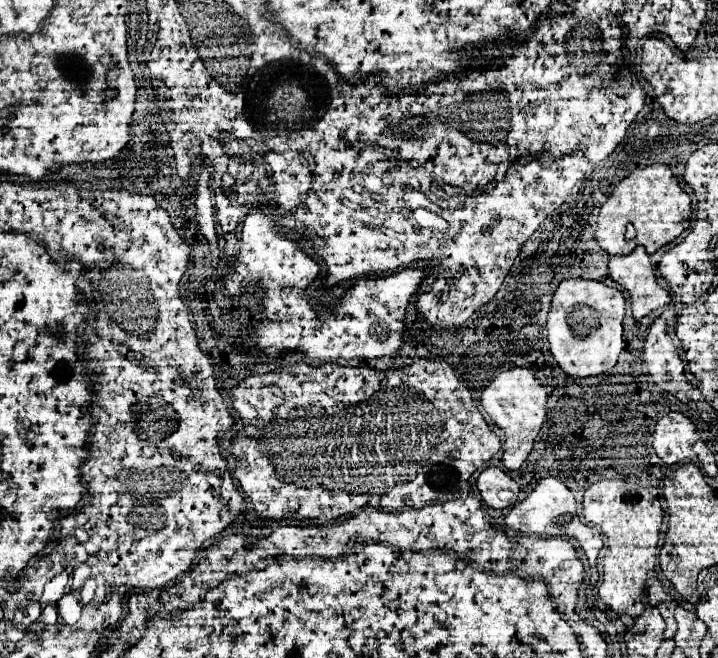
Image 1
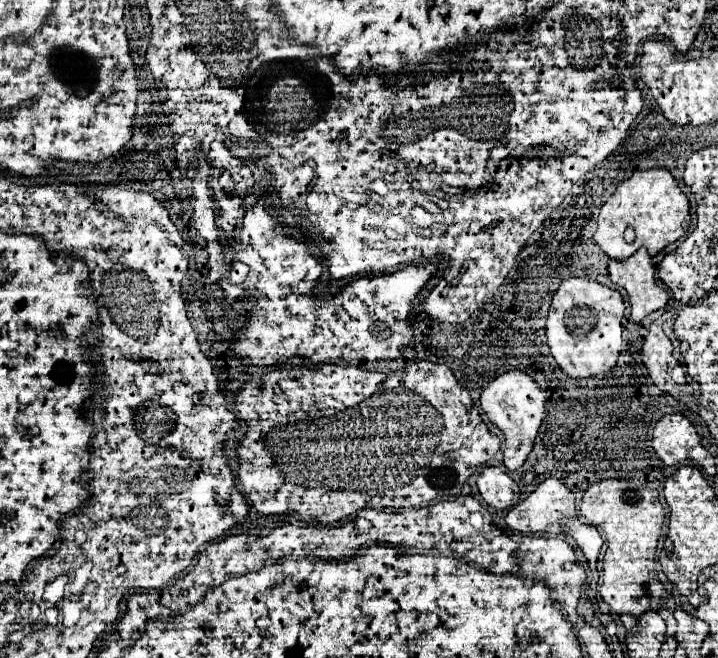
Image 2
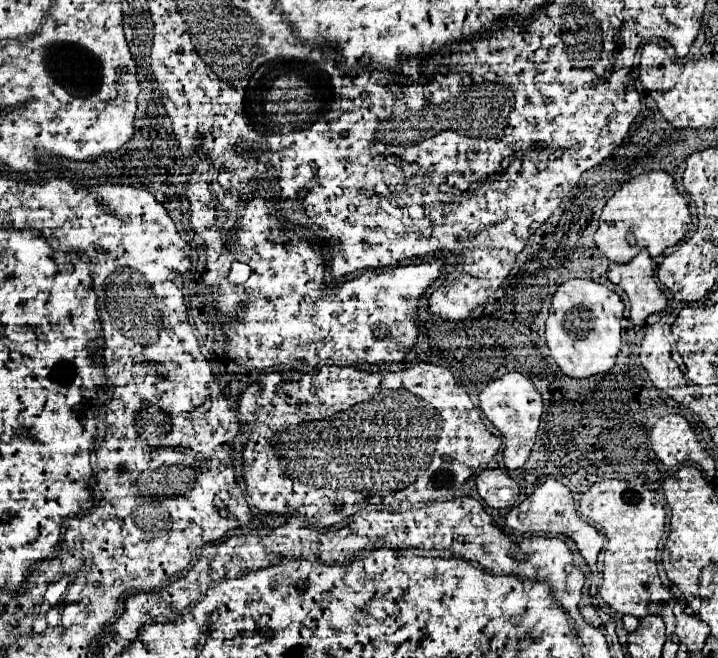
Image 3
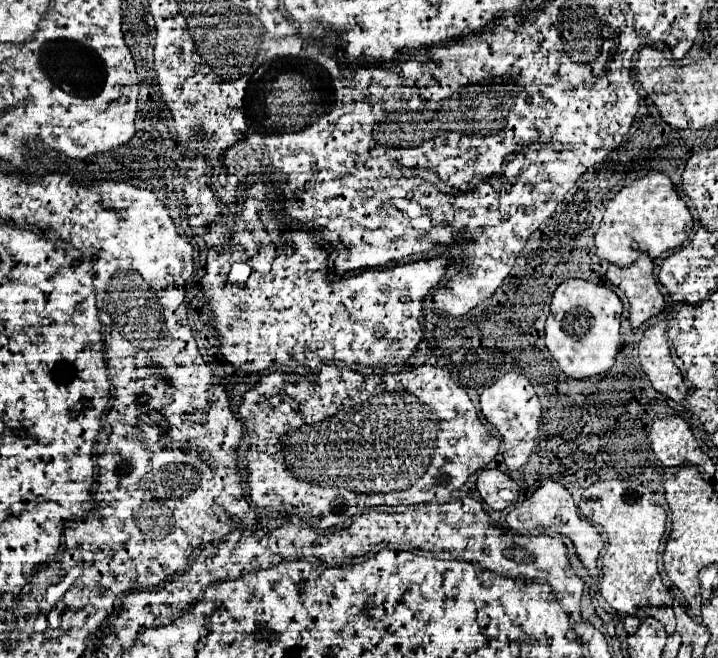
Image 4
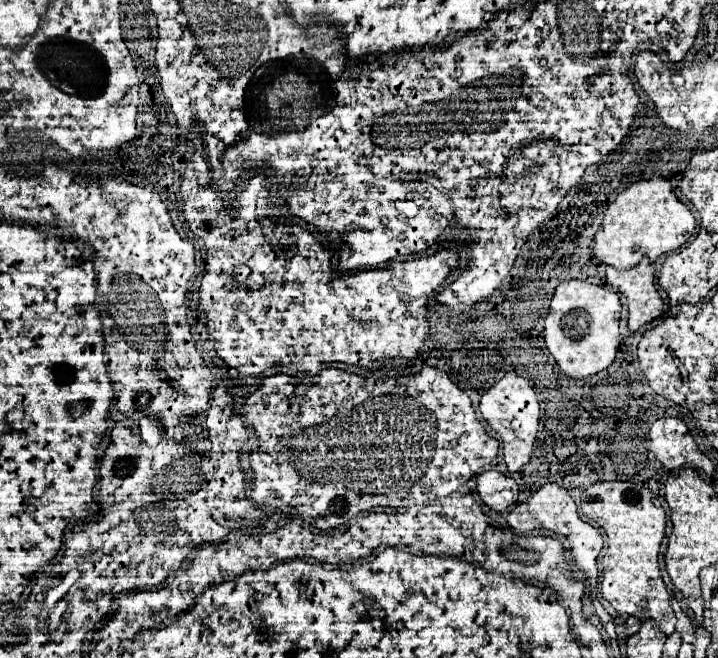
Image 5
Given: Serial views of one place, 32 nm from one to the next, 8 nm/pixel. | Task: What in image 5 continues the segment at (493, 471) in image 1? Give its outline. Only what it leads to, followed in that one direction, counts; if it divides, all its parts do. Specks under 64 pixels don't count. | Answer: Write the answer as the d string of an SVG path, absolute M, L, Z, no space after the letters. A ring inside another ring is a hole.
M496 470L482 472L476 484L478 484L478 494L482 502L494 512L502 512L508 506L518 502L518 484Z

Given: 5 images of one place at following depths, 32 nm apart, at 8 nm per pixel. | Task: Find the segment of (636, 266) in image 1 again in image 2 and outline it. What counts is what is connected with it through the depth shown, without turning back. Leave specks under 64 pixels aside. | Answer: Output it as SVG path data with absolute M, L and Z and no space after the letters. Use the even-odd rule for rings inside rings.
M640 248L628 260L612 260L608 266L610 280L624 288L630 298L632 320L640 324L650 312L668 304L668 294L656 282L656 270L652 258Z

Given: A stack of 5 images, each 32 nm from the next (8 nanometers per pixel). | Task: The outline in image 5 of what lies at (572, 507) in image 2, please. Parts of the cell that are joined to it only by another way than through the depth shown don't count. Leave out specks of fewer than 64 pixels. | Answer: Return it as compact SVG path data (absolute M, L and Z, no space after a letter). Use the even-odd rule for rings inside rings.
M556 484L542 486L526 502L514 506L514 510L507 516L507 523L518 534L526 534L530 530L544 528L544 530L552 530L554 534L564 536L570 542L570 552L578 554L578 564L596 564L596 558L604 546L602 534L578 518L574 500L570 498L570 494L564 488L560 488Z

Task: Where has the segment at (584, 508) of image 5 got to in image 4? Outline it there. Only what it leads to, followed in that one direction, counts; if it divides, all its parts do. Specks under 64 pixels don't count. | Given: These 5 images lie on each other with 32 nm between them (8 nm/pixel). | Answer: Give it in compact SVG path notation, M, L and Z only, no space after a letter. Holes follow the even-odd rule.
M604 480L592 484L586 492L570 494L580 518L590 522L604 540L604 547L597 560L599 576L595 582L599 585L602 577L604 588L600 584L593 597L600 601L604 598L620 614L630 614L636 618L652 616L662 624L664 620L674 618L672 596L668 594L668 588L662 584L662 576L658 574L658 546L664 536L666 512L654 500L654 494L644 486L626 480Z

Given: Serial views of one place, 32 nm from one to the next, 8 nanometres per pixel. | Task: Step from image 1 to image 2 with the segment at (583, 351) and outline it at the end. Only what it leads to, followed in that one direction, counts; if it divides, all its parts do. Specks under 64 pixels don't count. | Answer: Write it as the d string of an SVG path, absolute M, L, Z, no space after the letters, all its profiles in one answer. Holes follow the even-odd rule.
M584 278L564 280L552 298L546 320L548 346L562 372L572 378L588 378L608 372L616 364L622 346L622 314L624 300L618 290ZM568 316L574 326L568 326Z

